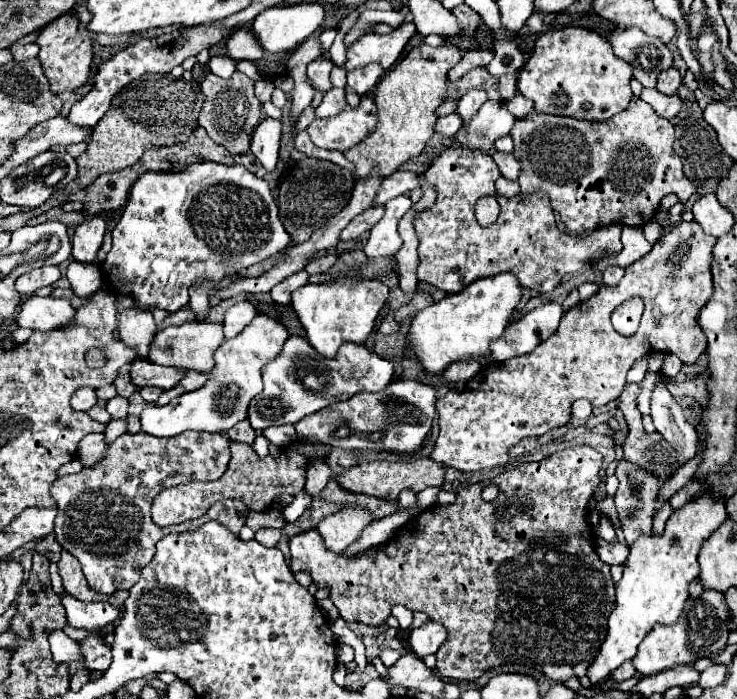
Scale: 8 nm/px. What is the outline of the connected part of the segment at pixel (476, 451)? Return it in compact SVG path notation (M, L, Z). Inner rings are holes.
M696 220L680 222L666 236L662 236L646 256L626 268L626 274L618 286L608 288L606 284L600 284L600 292L596 296L578 302L574 308L564 312L558 330L548 340L544 340L534 352L510 358L500 364L490 364L466 384L466 390L448 390L442 398L436 400L440 434L436 438L430 458L462 472L504 466L510 460L512 446L520 444L526 438L542 436L554 428L566 426L570 420L570 404L574 400L586 398L596 408L616 400L626 386L626 374L632 364L650 350L658 348L662 352L672 352L682 362L694 364L696 358L706 350L706 336L696 316L706 304L706 300L712 296L710 264L714 244L716 238L704 234L702 226ZM630 298L642 298L644 314L638 332L632 336L622 336L612 328L610 316L616 306Z

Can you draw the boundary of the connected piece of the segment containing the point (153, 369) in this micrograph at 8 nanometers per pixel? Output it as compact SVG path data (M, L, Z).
M134 360L132 362L132 382L136 386L160 386L160 388L174 388L178 384L178 380L182 380L184 376L184 370L180 368L168 368L168 366L160 366L160 364L154 364L150 360Z

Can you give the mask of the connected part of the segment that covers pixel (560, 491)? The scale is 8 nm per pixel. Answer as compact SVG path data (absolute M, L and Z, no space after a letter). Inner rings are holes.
M576 446L576 448L568 448L562 452L556 452L540 462L528 462L528 464L520 464L512 470L502 472L500 476L496 476L494 484L498 486L498 498L492 502L486 502L482 498L482 490L490 484L490 482L478 482L478 484L466 484L456 492L456 502L448 504L448 506L440 506L434 504L426 510L422 510L418 516L410 518L406 522L406 526L402 526L382 548L372 546L364 552L346 556L344 552L332 552L326 548L326 542L322 538L322 534L318 530L306 530L296 534L290 540L290 570L296 572L308 572L312 574L312 580L318 588L328 588L330 590L330 600L334 602L334 606L338 608L340 616L346 622L364 622L364 624L374 624L380 626L386 622L386 618L390 616L390 608L394 604L402 604L408 610L418 610L424 612L426 616L430 616L432 620L440 622L446 632L446 644L438 650L436 654L436 670L446 676L446 678L456 678L456 680L478 680L482 676L482 672L486 672L488 668L496 668L502 666L506 662L512 664L526 664L532 668L542 670L550 680L554 682L566 682L572 676L586 676L586 668L590 666L590 660L594 660L594 656L598 656L598 648L602 646L602 640L606 638L606 628L608 628L608 616L614 610L614 596L616 596L616 584L610 576L610 566L606 562L600 560L598 552L596 552L596 532L590 528L588 522L588 502L592 500L596 488L600 486L600 466L602 466L602 454L596 452L594 448L588 446Z

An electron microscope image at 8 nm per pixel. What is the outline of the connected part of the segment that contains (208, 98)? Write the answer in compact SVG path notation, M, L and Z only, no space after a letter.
M234 72L234 76L228 80L208 74L206 80L202 82L202 92L204 92L204 106L198 116L198 126L202 126L208 132L208 136L216 144L224 146L228 152L234 152L234 154L248 152L250 136L262 116L260 102L254 94L254 80L250 80L242 72Z

